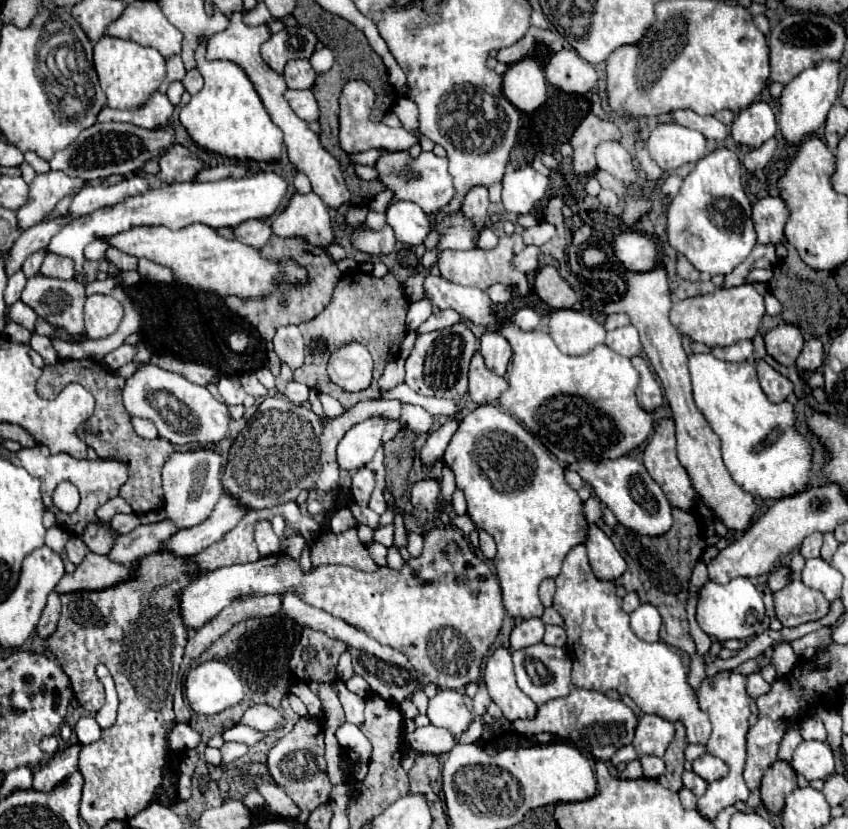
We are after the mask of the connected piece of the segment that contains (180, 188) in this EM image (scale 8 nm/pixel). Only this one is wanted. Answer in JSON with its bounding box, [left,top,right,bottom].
[47,172,287,282]

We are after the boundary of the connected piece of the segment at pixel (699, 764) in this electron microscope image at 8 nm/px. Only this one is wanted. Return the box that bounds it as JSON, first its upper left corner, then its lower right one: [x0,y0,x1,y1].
[693,754,729,782]

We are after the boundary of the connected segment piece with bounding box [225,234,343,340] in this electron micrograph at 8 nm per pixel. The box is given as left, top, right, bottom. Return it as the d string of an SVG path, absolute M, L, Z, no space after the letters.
M271 236L271 240L267 242L267 246L263 246L263 254L271 260L281 260L281 258L295 258L297 262L301 262L307 270L309 270L309 282L303 286L285 286L279 284L277 292L267 298L267 300L239 300L239 298L225 298L225 304L229 306L229 310L241 318L245 318L247 322L251 322L259 334L265 340L271 340L275 330L279 326L287 326L287 324L301 324L305 320L315 318L329 302L331 302L331 294L339 282L339 278L343 276L341 270L337 268L337 264L333 262L333 258L327 254L325 248L319 246L311 246L307 240L303 238L279 238L279 236Z

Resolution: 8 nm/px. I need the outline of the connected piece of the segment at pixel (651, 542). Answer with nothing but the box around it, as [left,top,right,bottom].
[597,508,707,692]

